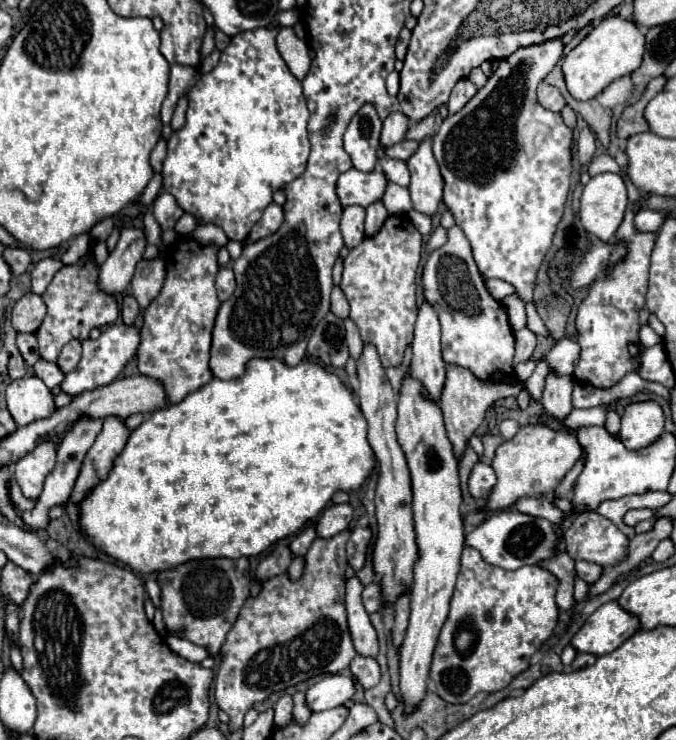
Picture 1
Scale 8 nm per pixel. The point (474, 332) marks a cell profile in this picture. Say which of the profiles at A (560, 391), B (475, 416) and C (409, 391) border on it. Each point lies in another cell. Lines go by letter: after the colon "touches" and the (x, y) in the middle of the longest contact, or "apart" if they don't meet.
A: apart
B: touches (479, 378)
C: apart

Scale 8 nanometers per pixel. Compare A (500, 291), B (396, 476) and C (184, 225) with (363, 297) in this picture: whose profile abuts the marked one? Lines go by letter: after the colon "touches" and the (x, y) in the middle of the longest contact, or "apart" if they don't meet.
A: apart
B: touches (377, 353)
C: apart

